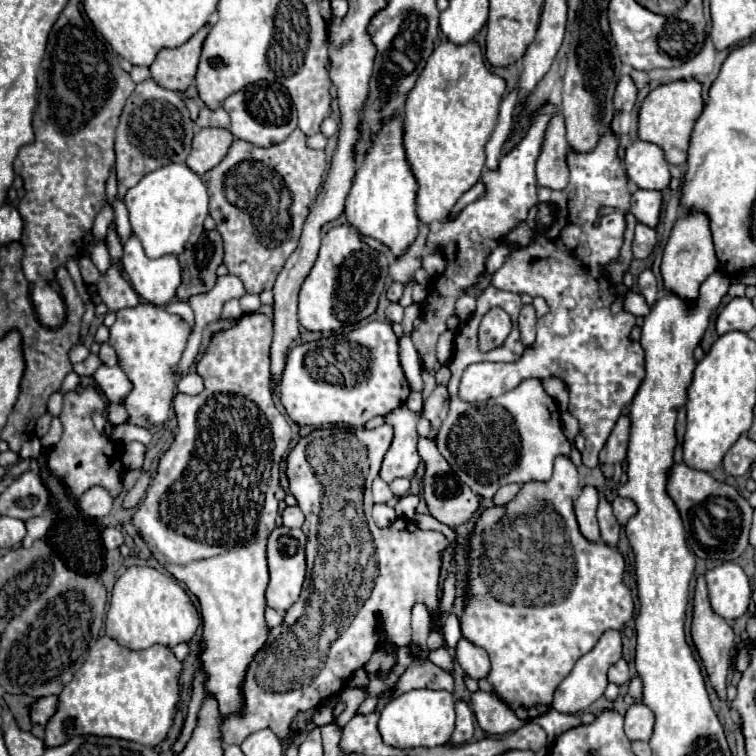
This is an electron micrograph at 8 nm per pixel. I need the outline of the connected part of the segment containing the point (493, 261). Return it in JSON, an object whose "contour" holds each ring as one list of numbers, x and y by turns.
{"contour":[[507,244,497,246,497,248,487,256,487,260,485,260,485,270,487,270,489,274,493,274,495,270,499,270,499,268,503,266,503,260,507,258,507,252,511,252,511,248,509,248]]}

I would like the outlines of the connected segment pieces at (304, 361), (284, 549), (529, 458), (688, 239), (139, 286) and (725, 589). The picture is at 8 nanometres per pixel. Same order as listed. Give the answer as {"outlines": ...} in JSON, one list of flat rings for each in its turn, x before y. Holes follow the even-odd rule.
{"outlines":[[[367,322,365,326,355,328,349,334,329,334,315,342,299,344,287,354,285,370,281,374,279,396,287,416,301,424,309,424,315,428,325,428,331,424,347,424,353,428,363,428,375,416,387,416,395,408,403,406,409,396,409,384,403,376,399,364,399,344,397,336,391,330,389,322]],[[279,526,271,532,267,542,267,566,269,566,269,584,265,592,267,606,277,612,287,612,287,608,299,598,301,584,305,578,305,542,307,536,299,528]],[[487,286,481,296,477,296,477,308,473,316,457,330,455,334,455,352,447,368,451,370,451,378,447,382,449,392,449,414,443,420,437,432,437,448,449,466,457,472,457,476,479,496,491,498,499,486,517,482,525,484,527,480,547,482,553,474,555,456,569,456,571,444,561,428,561,414,557,402,545,392,541,380,529,378,523,380,515,390,505,392,497,398,491,398,483,404,467,404,459,400,457,388,463,370,473,362,517,362,523,354,523,344,519,340,517,318,521,312,521,296,513,292,499,290,495,286],[501,306,513,320,511,336,505,340,503,348,495,348,491,352,477,350,477,328,479,320,489,308]],[[687,212,681,214,673,226,671,238,663,250,663,262,661,262,661,274,665,280,665,288,687,298,695,300,699,284,717,270,719,262,713,248,713,238,709,230,709,218,703,212]],[[131,236,123,244,123,266,125,278,149,304,165,306,175,298,181,284,181,270,175,256,147,258,141,242]],[[725,562,705,572,711,608,725,620,743,616,751,600,751,584,743,568,735,562]]]}

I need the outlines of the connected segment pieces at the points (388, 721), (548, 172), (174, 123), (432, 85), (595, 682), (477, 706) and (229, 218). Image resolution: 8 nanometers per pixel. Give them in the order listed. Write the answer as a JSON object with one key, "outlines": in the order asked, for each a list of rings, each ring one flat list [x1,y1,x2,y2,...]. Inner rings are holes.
{"outlines":[[[409,690,393,698,379,716,379,732,383,742,397,748,417,748,417,746,439,746,449,744,449,736,455,728,455,698,447,690]],[[555,114,547,128,541,146,541,154,537,158,537,182,539,186,549,186,553,190,561,190,567,186,567,138,563,116]],[[151,78,135,86,133,94,127,98,125,108,119,118,115,154,119,154,117,164,117,182,119,196,123,198,129,188,133,188,147,172,167,166,171,162,185,162,191,152,191,140,195,134,195,122,189,116,189,110,177,92,157,86],[133,158,143,160,141,172,131,172]],[[447,40,441,42,429,56,423,72,419,74,413,90,407,96,403,116,403,128,405,128,403,144,413,176,419,182,417,216,423,224,431,224,435,220,443,222,449,216,451,208,457,204,457,200,479,180,485,166,485,144,495,128,503,92,505,92,505,80,485,66,483,52,477,42,457,46]],[[607,630,595,644,591,652,587,652,573,668,573,672,559,684,555,698,553,698,553,710,563,712,563,714,577,714,585,708,589,708,597,698,603,696,607,688,607,668,615,664,623,656,623,644,621,644,621,632,617,630]],[[483,690,471,694,471,708,477,716,479,726,487,734,507,734,525,724,499,698]],[[299,128,283,144,271,148,235,140,227,156,201,176,209,190,209,214,225,242,223,264,243,282,247,294,273,288,285,260,299,244,309,204,323,184,325,154,311,150,305,140]]]}

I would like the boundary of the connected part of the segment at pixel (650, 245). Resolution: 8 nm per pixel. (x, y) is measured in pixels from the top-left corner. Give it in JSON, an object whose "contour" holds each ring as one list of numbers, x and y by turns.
{"contour":[[637,224,635,228,635,240,633,240,633,254,635,258,647,258,655,248,655,230,647,228,645,224]]}

